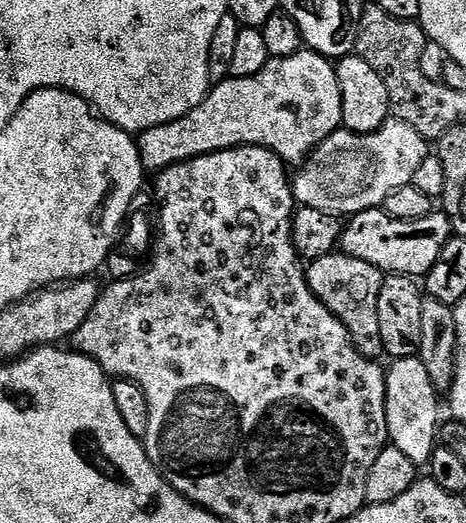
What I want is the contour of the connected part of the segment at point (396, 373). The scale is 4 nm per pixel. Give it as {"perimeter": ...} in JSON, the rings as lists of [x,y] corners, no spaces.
{"perimeter":[[[403,358],[386,370],[386,433],[389,441],[408,460],[416,464],[429,463],[440,434],[440,417],[434,411],[436,401],[434,386],[428,380],[428,372],[421,358]]]}

